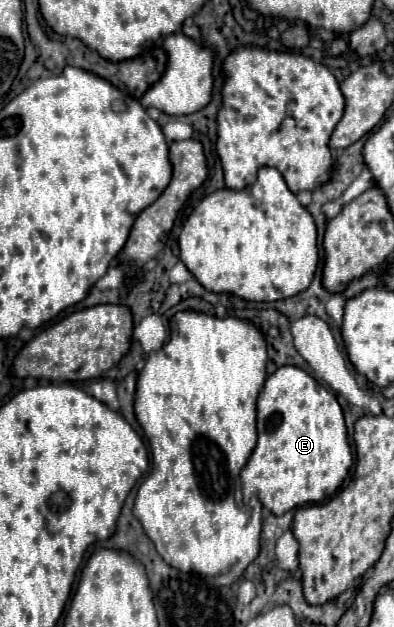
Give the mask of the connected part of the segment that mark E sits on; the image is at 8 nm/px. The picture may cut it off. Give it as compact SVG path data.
M284 365L276 369L264 383L262 393L256 401L256 423L258 423L258 443L240 471L242 479L242 493L244 497L256 495L260 503L270 509L274 515L284 515L286 511L306 505L306 503L324 503L328 501L344 477L352 467L352 451L346 439L346 425L342 407L336 401L336 395L316 383L306 371Z

